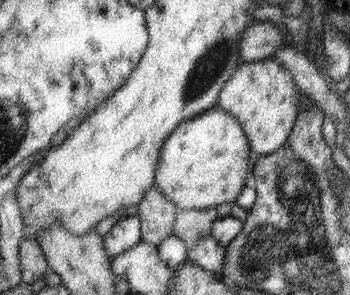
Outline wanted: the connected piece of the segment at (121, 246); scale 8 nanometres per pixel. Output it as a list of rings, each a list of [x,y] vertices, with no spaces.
[[[132,212],[127,218],[119,219],[113,227],[104,232],[103,245],[108,255],[117,257],[138,246],[143,240],[143,224],[141,218]]]

